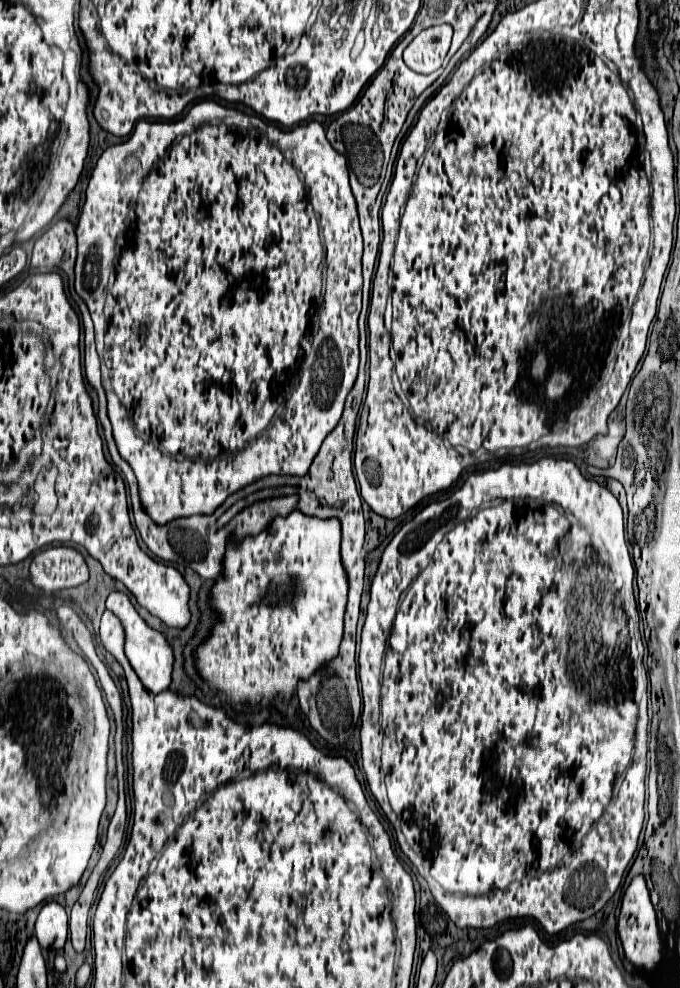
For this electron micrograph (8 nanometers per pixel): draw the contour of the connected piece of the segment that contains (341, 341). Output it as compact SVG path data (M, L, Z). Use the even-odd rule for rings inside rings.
M206 98L194 104L180 120L139 120L129 140L109 146L101 154L91 174L87 186L87 202L81 208L81 216L77 224L79 254L75 264L75 290L87 302L91 318L95 322L95 344L100 358L103 358L105 352L105 360L101 359L102 384L109 398L109 420L113 424L113 438L117 442L119 454L129 462L129 466L137 476L143 508L147 508L149 516L157 524L167 524L169 520L185 518L193 514L211 514L217 506L225 502L229 494L255 482L261 476L307 474L307 468L311 466L311 460L315 458L321 442L337 426L343 412L345 398L357 378L357 366L359 366L357 318L361 312L363 240L359 230L355 198L349 188L347 160L345 156L333 150L333 146L325 138L323 126L315 120L297 126L293 130L279 130L277 126L269 126L257 118L241 118L239 120L241 124L227 126L223 118L233 118L233 116L237 116L235 110L223 108L223 105L218 102ZM113 270L115 270L115 278L107 288L107 280Z

